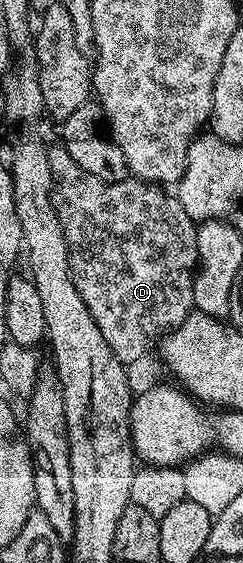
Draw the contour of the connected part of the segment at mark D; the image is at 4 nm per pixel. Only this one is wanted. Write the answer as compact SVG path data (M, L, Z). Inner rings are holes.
M52 140L47 147L47 158L49 159L49 171L51 172L51 202L53 211L61 223L61 231L65 231L65 243L69 247L69 267L73 275L74 286L77 287L81 299L85 300L85 305L93 319L101 327L101 335L113 350L119 362L125 367L143 358L145 353L154 348L155 342L166 336L172 329L177 328L188 317L194 308L192 299L193 283L195 281L196 266L199 263L197 249L197 222L181 207L178 196L169 194L160 186L151 184L150 181L140 181L138 179L128 179L126 181L106 181L97 179L97 175L89 175L89 171L77 167L77 162L71 158L69 151L65 151L62 140Z

